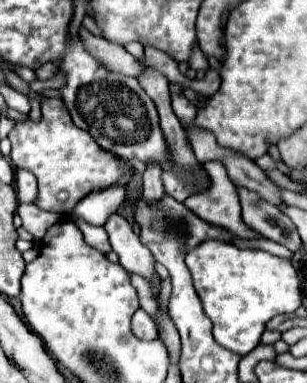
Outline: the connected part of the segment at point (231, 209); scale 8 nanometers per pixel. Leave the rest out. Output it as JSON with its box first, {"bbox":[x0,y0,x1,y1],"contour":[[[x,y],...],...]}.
{"bbox":[184,161,262,239],"contour":[[[210,161],[204,165],[206,173],[212,173],[212,185],[200,193],[194,195],[192,199],[186,199],[184,205],[204,221],[224,227],[230,233],[244,237],[244,239],[256,239],[262,237],[250,227],[240,217],[240,203],[238,203],[238,189],[226,175],[226,167],[218,161]]]}

